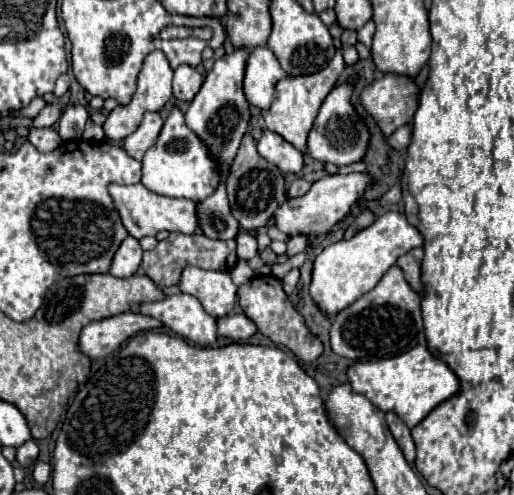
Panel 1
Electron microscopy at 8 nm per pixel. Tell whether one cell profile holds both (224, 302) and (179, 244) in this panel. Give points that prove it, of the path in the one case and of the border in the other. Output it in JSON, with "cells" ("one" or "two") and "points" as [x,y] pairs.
{"cells":"two","points":[[178,284],[182,271],[189,266],[196,266],[200,267],[200,269],[205,270],[229,272]]}

